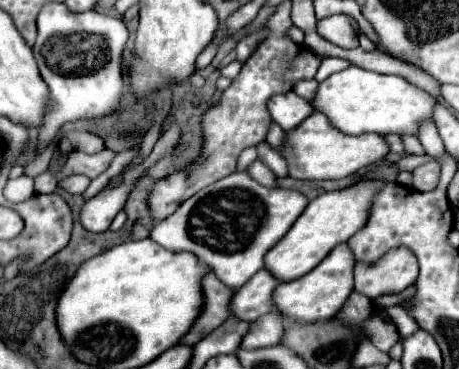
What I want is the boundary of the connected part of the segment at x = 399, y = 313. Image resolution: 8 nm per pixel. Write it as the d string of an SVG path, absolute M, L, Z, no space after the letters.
M399 304L399 306L389 308L389 316L391 316L391 320L393 320L393 324L395 324L401 338L407 338L409 334L417 332L417 328L419 328L417 322L411 318L409 308L411 308L409 304Z

